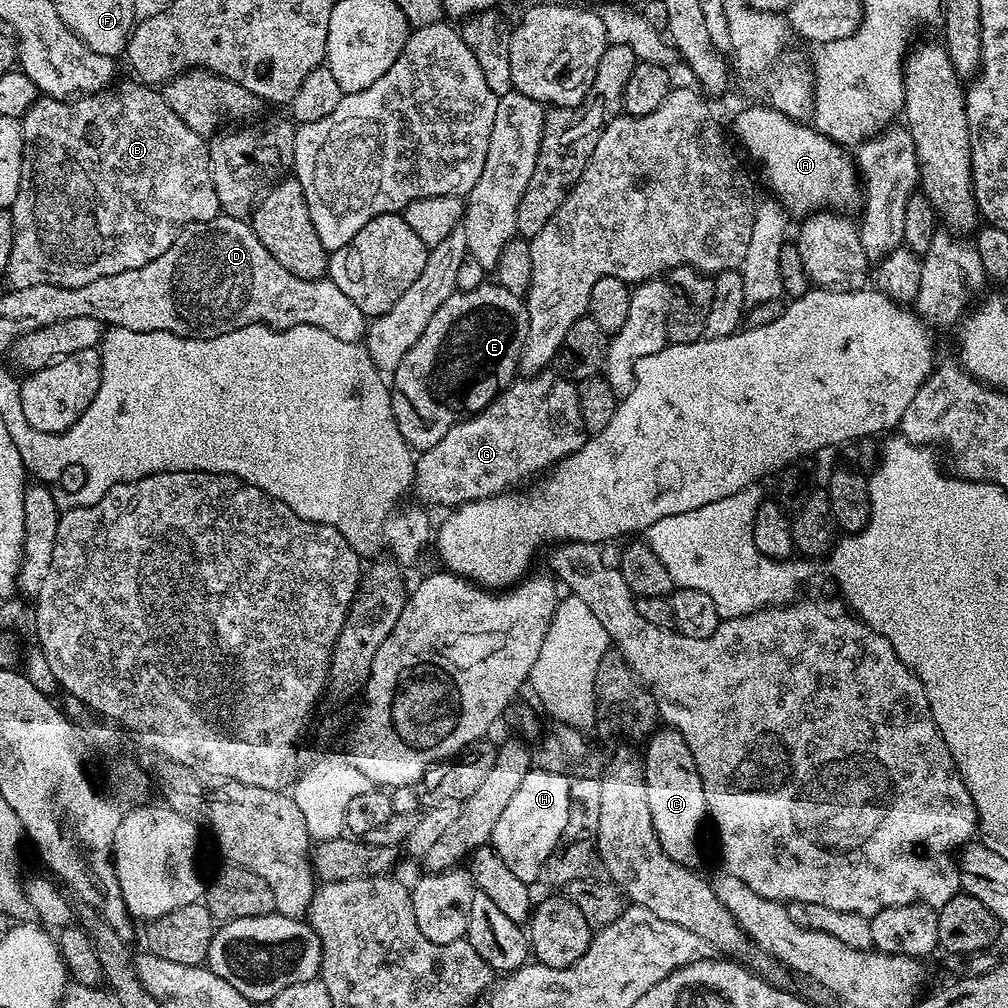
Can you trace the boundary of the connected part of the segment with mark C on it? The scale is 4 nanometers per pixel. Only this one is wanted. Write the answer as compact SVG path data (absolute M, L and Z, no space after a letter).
M667 726L657 727L646 741L648 749L642 752L646 798L650 802L650 818L654 818L654 830L662 850L674 862L696 870L700 864L700 827L709 819L706 794L698 766L690 754L690 746L678 734L678 730Z

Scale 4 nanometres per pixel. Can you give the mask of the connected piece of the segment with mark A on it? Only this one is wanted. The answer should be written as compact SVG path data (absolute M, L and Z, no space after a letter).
M767 106L748 108L744 116L736 120L736 136L744 140L744 148L760 163L768 184L772 187L771 195L784 205L784 211L793 217L803 218L813 210L848 210L858 204L858 169L855 163L840 156L841 149L833 145L821 132L807 130L802 122L793 122L788 116L781 116Z

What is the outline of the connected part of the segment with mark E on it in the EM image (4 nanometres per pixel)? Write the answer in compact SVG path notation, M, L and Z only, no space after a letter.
M485 282L474 290L457 290L450 294L434 311L418 342L406 352L390 376L392 413L408 447L417 453L430 450L430 446L442 442L446 430L460 420L477 416L504 389L510 387L520 371L520 359L529 330L527 303L498 283Z

